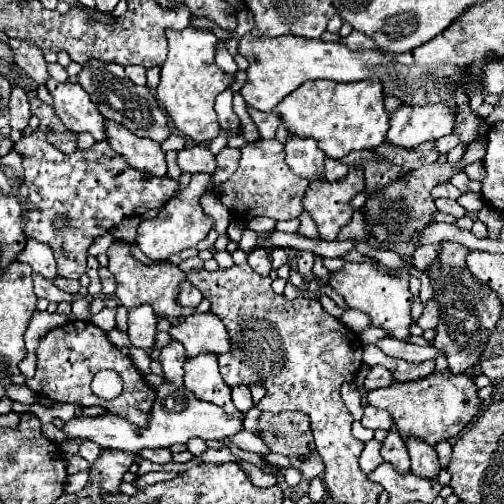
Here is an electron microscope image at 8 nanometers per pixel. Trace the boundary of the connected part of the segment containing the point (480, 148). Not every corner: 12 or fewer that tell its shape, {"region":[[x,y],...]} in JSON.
{"region":[[478,137],[466,147],[462,167],[482,161],[486,137]]}

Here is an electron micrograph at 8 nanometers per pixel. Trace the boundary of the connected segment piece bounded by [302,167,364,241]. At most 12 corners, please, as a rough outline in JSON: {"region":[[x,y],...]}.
{"region":[[356,167],[346,181],[308,185],[302,205],[320,239],[352,219],[348,201],[364,189]]}

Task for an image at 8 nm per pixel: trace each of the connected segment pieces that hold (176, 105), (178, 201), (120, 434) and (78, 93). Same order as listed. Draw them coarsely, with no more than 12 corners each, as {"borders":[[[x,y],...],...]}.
{"borders":[[[166,29],[156,97],[194,143],[220,133],[214,99],[232,83],[218,39]],[[206,173],[192,175],[138,245],[152,261],[196,247],[212,229],[200,207]],[[162,383],[146,427],[104,413],[64,433],[138,453],[224,439],[242,417]],[[80,85],[46,87],[72,133],[106,141],[106,121]]]}

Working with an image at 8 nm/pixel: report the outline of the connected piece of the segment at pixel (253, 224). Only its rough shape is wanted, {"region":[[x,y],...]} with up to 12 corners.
{"region":[[266,217],[248,221],[248,229],[256,233],[272,233],[276,221]]}

